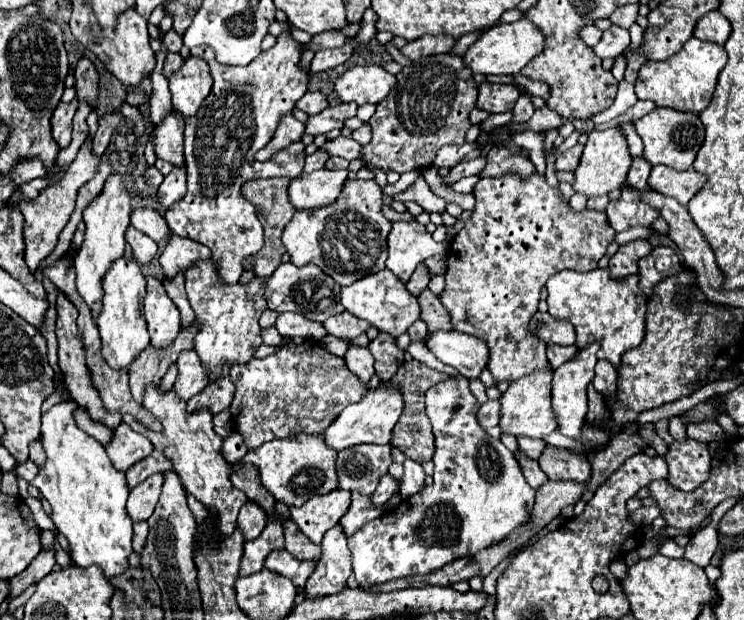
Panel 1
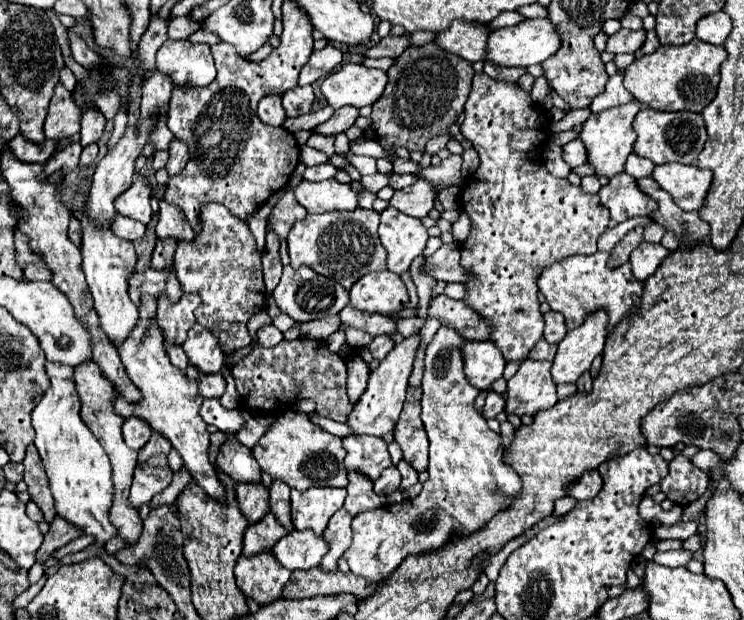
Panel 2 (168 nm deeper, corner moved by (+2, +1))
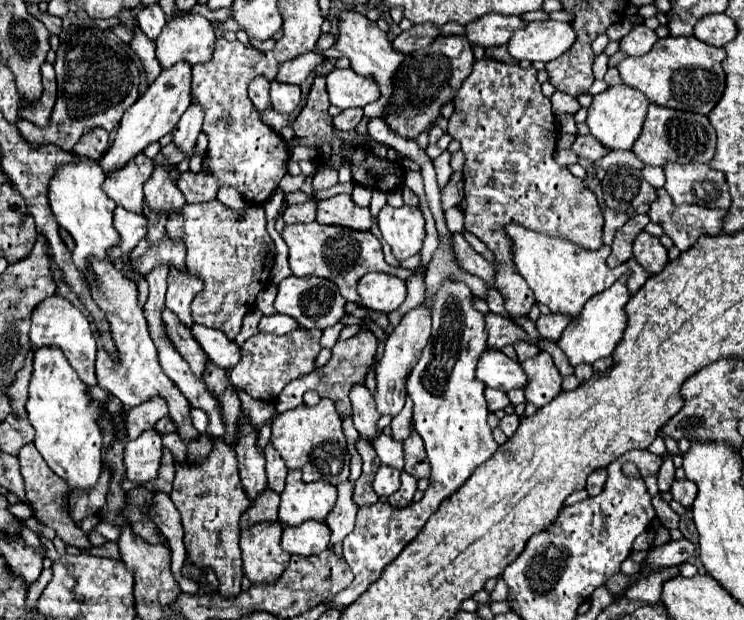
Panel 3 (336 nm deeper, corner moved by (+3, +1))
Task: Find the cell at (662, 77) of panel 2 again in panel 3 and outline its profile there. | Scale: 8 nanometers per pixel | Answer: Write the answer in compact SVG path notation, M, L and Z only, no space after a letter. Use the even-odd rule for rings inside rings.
M666 36L654 44L652 52L640 58L624 58L616 68L620 72L622 82L630 88L640 90L648 98L648 102L674 110L708 114L718 104L724 92L724 70L720 66L724 58L724 48L708 46L694 36Z

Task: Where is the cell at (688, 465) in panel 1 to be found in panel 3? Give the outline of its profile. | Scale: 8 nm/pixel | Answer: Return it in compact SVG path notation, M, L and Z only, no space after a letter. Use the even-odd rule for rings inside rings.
M688 478L674 480L670 494L676 502L680 502L682 506L688 508L692 504L692 500L696 498L696 484L692 484L692 480L688 480Z

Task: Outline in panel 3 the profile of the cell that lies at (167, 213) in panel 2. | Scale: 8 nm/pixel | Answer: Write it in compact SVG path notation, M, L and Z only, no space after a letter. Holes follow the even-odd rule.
M156 166L150 180L144 184L144 196L146 204L154 212L164 212L164 214L180 212L186 204L182 192L176 188L176 182L170 180L168 172L162 166Z

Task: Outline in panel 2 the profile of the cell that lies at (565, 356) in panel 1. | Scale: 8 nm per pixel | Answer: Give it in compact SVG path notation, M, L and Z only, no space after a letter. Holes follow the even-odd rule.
M539 340L539 342L533 346L533 350L529 352L529 356L531 356L533 360L553 360L555 350L557 350L555 344L549 344L547 340Z

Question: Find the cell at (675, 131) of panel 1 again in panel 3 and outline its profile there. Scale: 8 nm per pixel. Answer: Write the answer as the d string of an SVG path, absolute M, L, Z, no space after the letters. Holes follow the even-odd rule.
M650 104L642 134L636 140L636 144L632 146L632 152L644 164L664 166L668 162L678 162L678 164L710 162L710 158L714 156L714 146L716 146L716 132L704 114L670 110L664 106Z

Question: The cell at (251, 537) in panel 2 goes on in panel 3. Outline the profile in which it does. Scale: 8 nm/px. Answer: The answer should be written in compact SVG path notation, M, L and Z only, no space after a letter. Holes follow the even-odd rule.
M264 490L262 496L250 504L250 508L244 512L240 518L240 528L254 526L260 522L280 522L278 518L278 504L280 504L280 494L272 490Z

